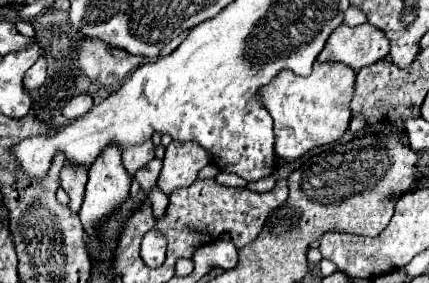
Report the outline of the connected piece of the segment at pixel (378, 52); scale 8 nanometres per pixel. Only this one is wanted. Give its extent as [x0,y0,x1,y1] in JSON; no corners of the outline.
[318,22,390,72]

